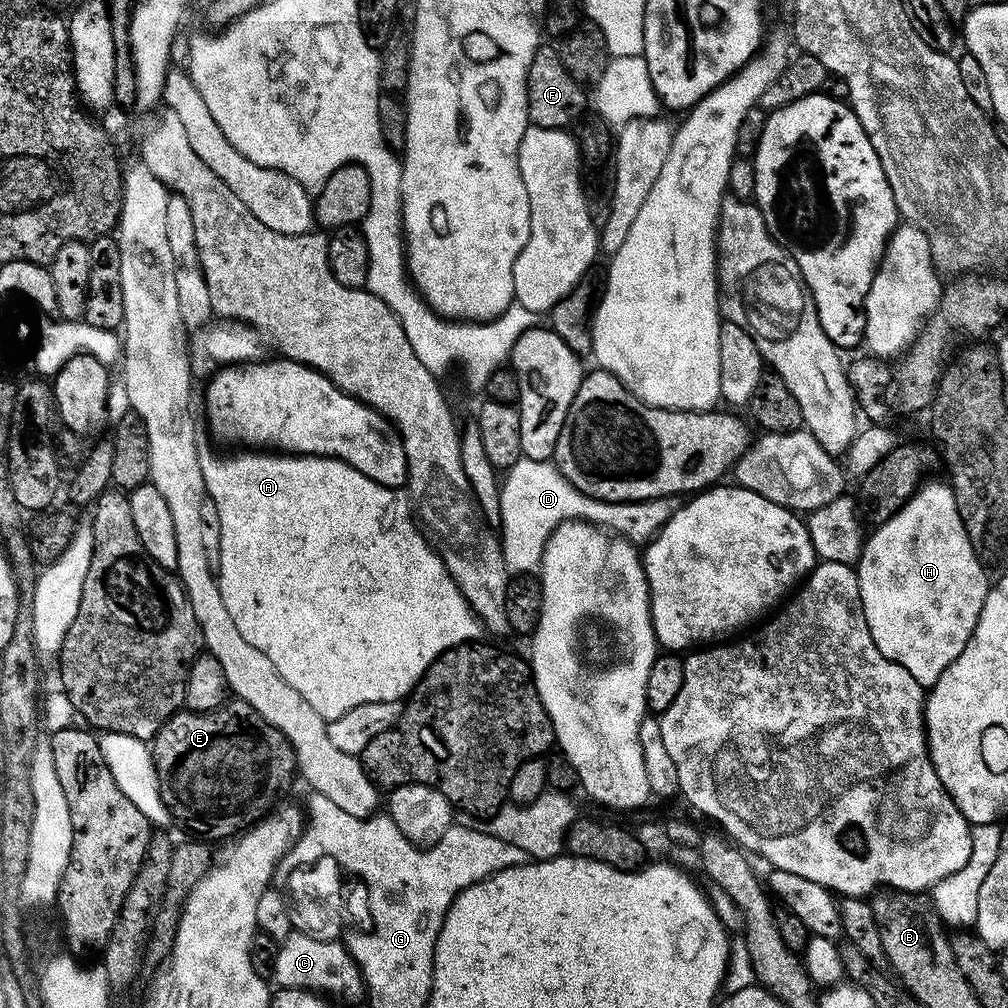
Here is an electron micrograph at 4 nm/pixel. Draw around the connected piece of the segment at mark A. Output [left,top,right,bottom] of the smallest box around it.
[200,450,473,722]

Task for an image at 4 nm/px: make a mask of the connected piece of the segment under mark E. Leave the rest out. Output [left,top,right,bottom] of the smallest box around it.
[150,698,297,838]

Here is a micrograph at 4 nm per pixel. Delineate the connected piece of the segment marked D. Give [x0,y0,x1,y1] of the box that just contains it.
[498,458,674,574]

